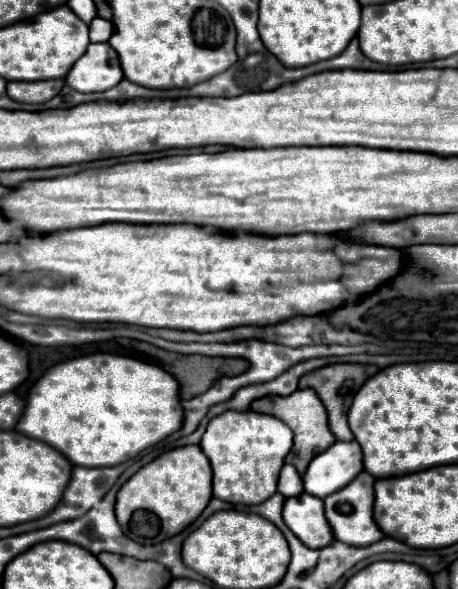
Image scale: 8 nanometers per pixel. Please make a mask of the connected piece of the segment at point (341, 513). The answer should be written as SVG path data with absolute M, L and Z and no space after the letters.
M361 471L347 487L341 491L335 491L327 495L325 501L325 517L329 519L329 525L335 533L335 539L341 539L343 543L365 547L369 543L377 543L377 539L383 539L383 531L373 523L373 485L375 477L367 471Z

